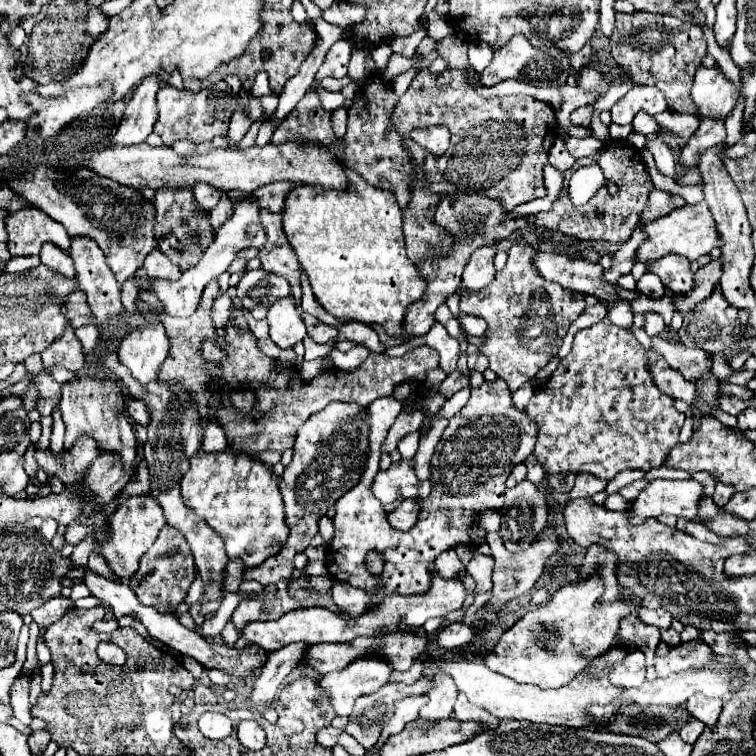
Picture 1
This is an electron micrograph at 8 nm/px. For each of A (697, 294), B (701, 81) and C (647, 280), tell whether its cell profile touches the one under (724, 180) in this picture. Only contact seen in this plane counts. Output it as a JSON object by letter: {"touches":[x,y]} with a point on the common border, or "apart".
{"A":{"touches":[721,271]},"B":"apart","C":"apart"}

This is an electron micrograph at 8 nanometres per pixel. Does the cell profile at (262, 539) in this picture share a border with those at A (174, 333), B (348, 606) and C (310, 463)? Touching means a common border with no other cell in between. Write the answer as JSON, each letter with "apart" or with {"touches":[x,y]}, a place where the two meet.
{"A":{"touches":[242,452]},"B":"apart","C":{"touches":[287,527]}}

